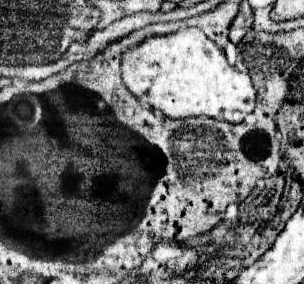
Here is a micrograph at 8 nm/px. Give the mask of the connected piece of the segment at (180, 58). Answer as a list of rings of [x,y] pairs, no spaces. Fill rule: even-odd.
[[[185,27],[169,35],[147,37],[121,55],[125,87],[147,107],[159,109],[171,119],[207,115],[241,123],[255,107],[255,89],[249,73],[231,67],[225,53],[197,27]]]

